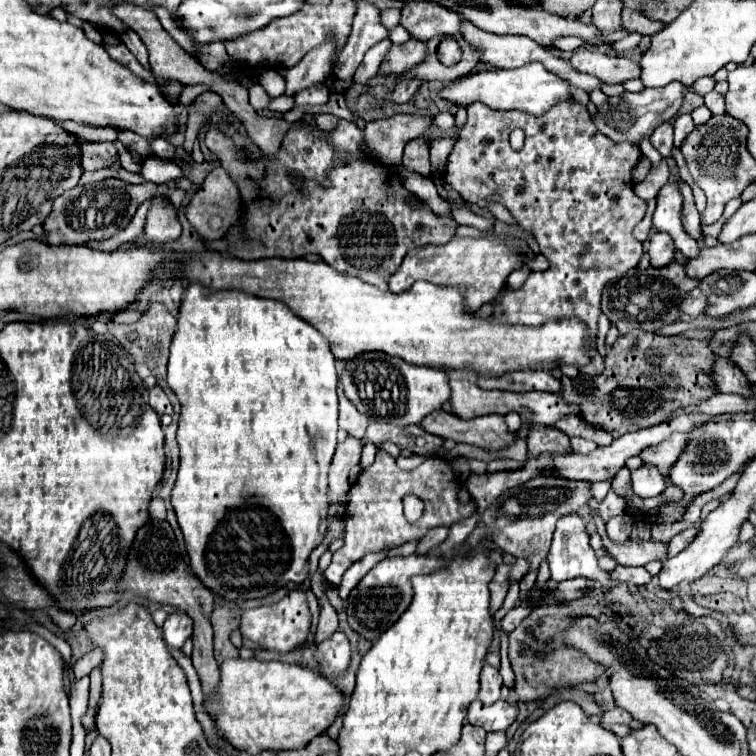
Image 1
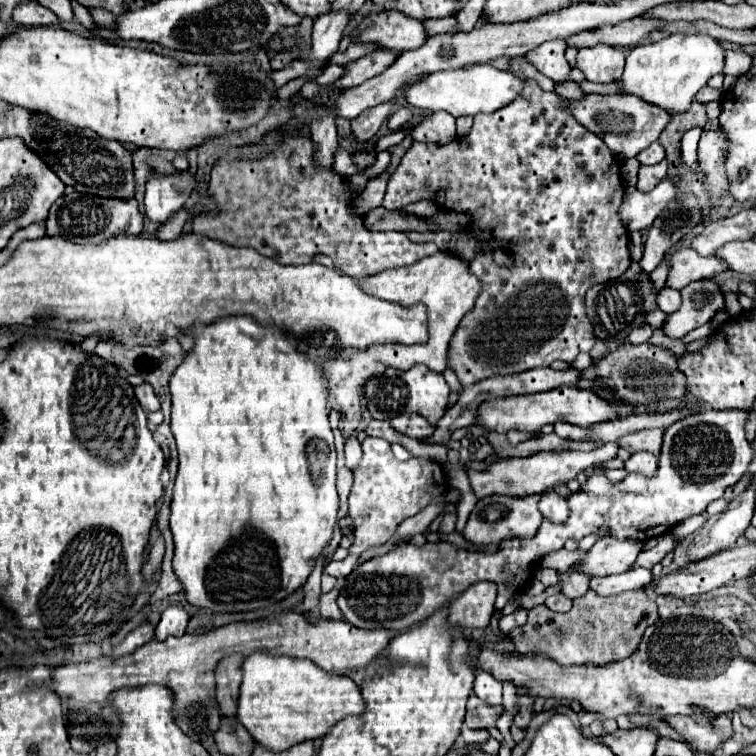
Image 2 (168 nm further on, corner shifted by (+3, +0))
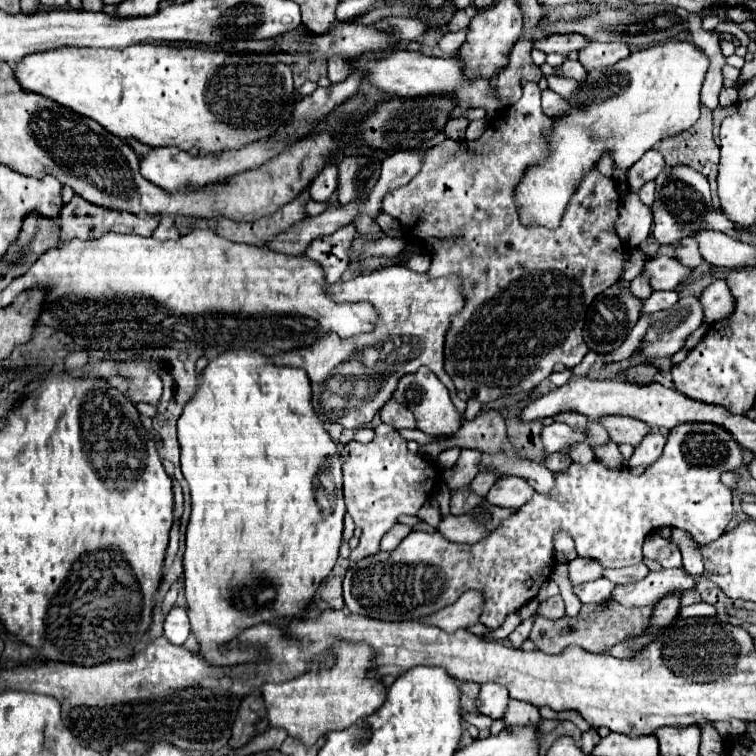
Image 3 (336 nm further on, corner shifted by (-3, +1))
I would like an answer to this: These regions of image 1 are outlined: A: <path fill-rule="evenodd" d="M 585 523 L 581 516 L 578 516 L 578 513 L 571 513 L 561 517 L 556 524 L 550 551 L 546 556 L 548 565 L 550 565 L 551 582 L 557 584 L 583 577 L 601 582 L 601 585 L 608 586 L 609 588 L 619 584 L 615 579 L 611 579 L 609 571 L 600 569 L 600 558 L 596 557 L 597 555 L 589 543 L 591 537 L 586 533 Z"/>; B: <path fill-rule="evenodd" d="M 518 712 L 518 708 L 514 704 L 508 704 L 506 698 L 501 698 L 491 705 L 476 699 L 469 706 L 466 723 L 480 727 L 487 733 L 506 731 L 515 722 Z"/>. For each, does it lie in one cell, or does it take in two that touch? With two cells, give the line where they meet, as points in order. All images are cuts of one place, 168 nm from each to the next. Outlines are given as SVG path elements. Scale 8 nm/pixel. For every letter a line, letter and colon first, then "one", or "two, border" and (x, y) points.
A: one
B: one

